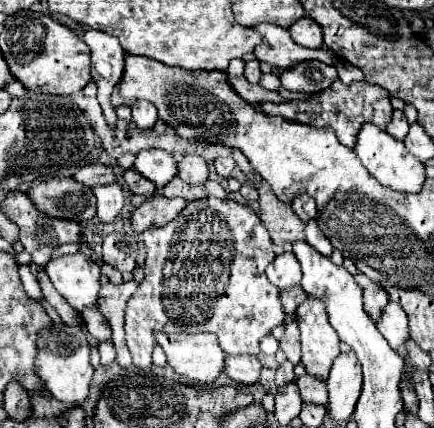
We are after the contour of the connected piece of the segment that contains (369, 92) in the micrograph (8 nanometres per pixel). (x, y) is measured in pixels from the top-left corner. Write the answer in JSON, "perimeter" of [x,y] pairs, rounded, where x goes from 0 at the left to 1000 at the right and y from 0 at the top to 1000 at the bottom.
{"perimeter":[[[772,187],[767,201],[758,201],[753,210],[712,224],[712,229],[694,229],[694,234],[675,234],[675,238],[647,238],[647,243],[597,243],[597,257],[620,266],[620,271],[647,271],[675,285],[694,285],[707,294],[758,294],[772,304],[776,322],[786,336],[813,346],[813,327],[832,299],[832,290],[841,285],[859,285],[869,290],[878,304],[887,304],[887,294],[901,280],[901,238],[896,238],[896,215],[878,201],[859,201],[846,192],[813,192],[813,196],[790,196],[786,187]]]}

